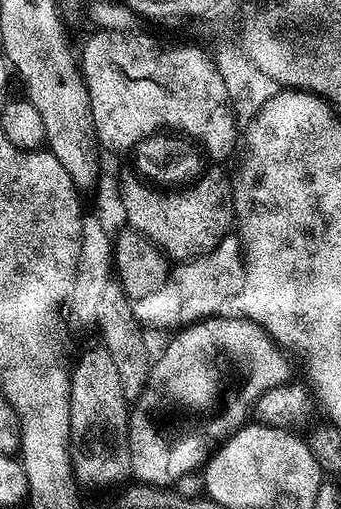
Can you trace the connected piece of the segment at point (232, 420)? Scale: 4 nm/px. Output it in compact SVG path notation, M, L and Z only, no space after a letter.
M242 316L227 317L205 318L192 326L182 327L164 348L163 355L152 361L148 384L139 398L139 412L134 413L131 423L131 473L140 483L171 488L181 476L196 473L216 447L248 425L255 402L265 396L265 392L292 381L292 359L288 351L264 326Z

